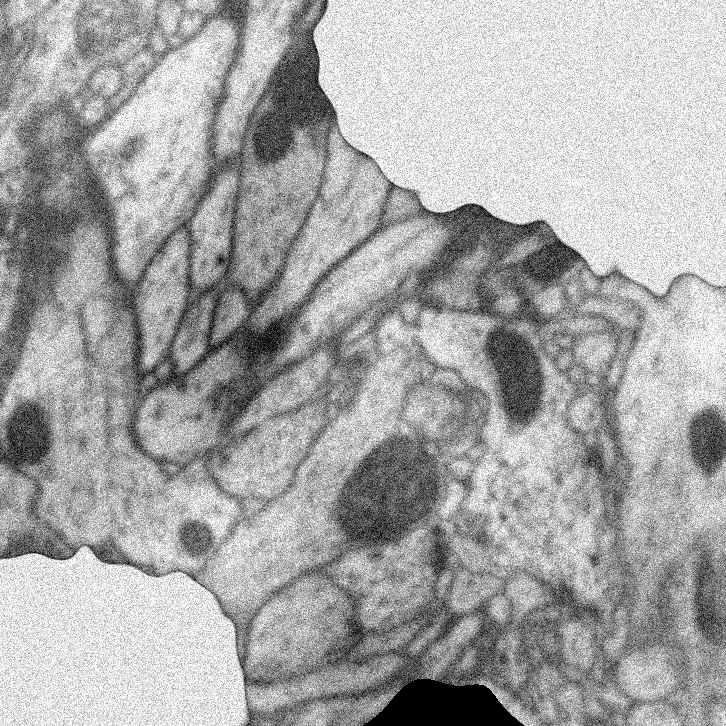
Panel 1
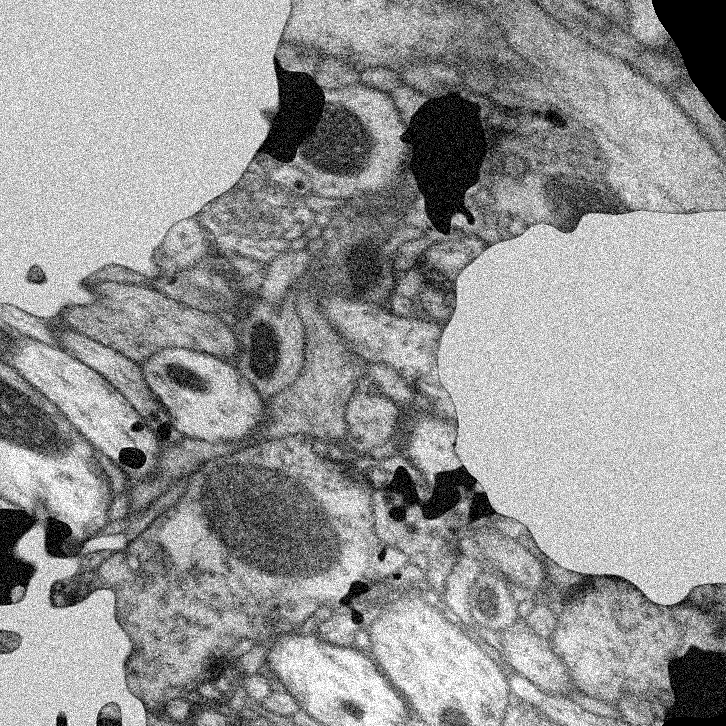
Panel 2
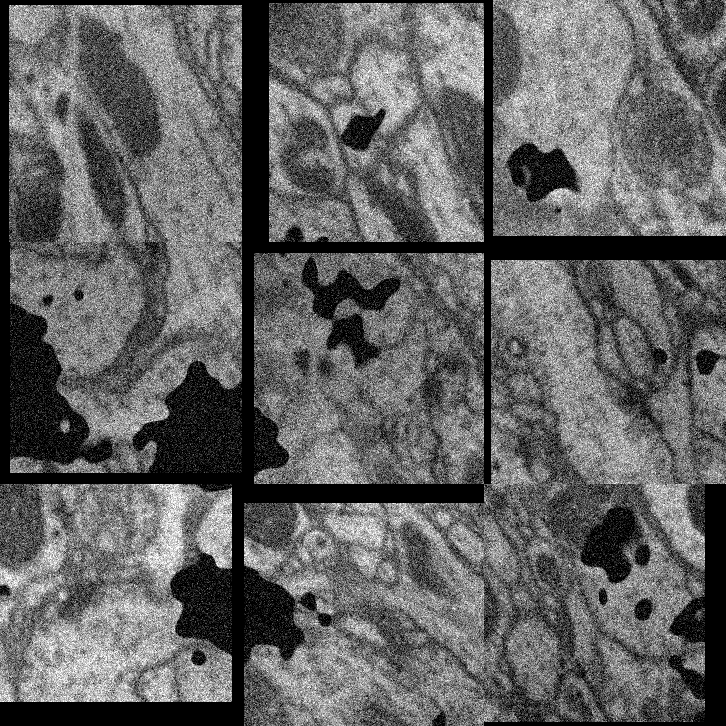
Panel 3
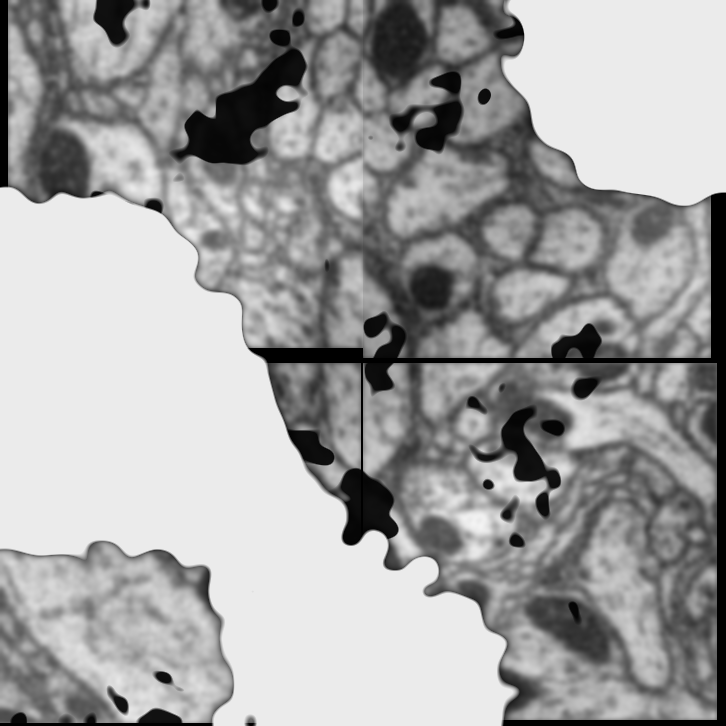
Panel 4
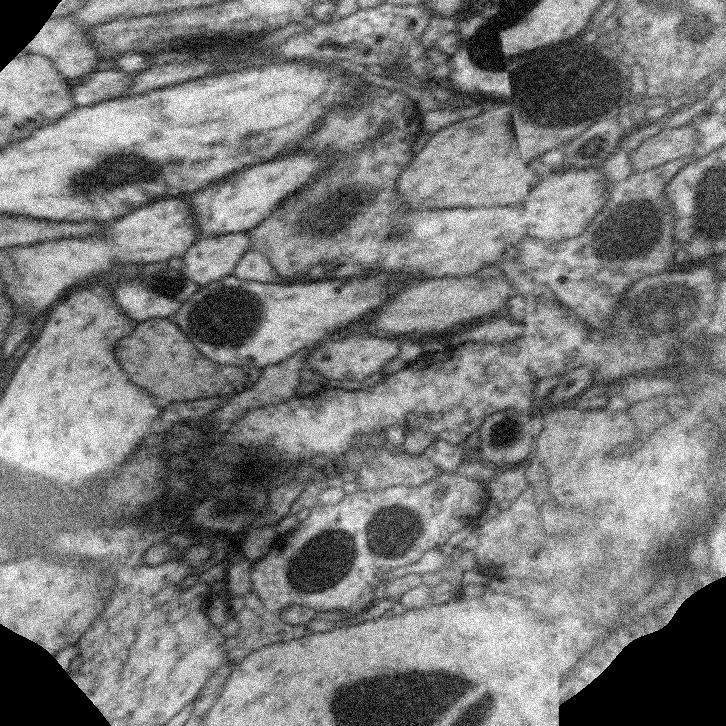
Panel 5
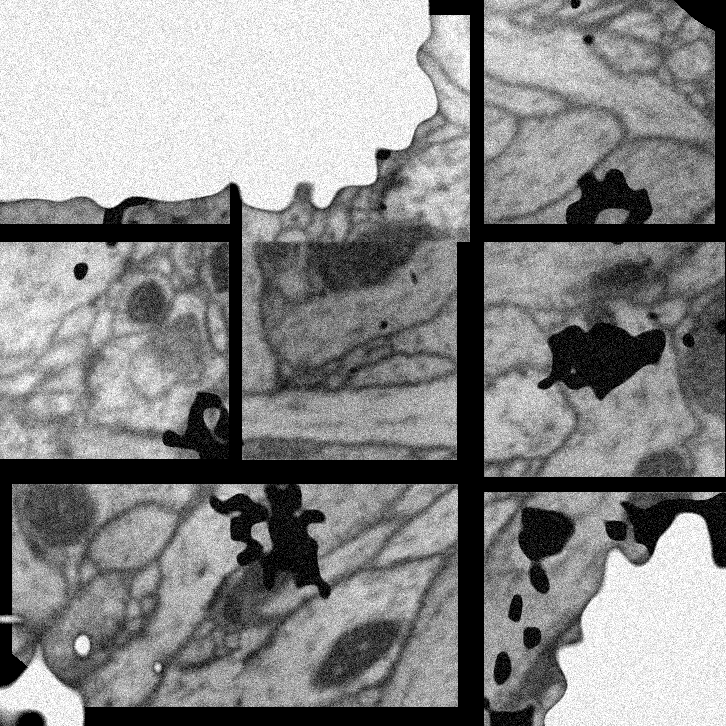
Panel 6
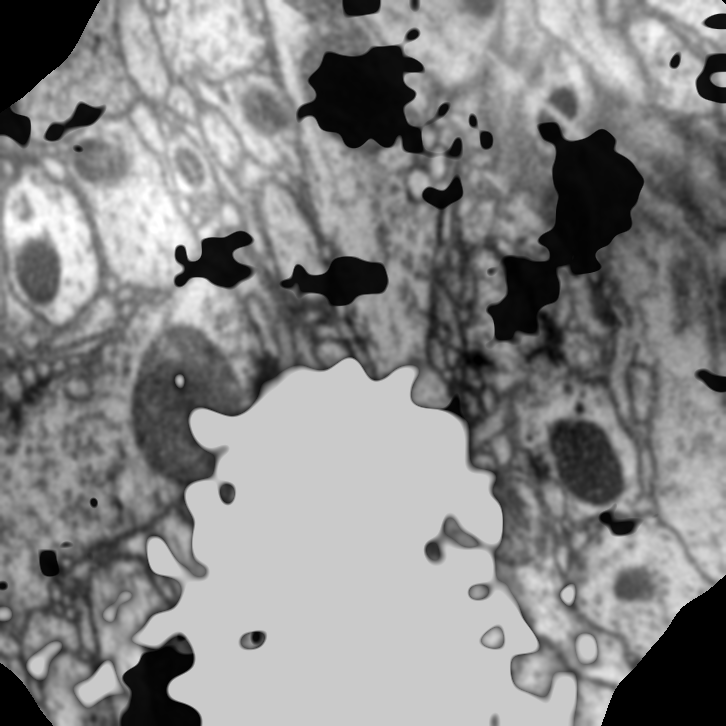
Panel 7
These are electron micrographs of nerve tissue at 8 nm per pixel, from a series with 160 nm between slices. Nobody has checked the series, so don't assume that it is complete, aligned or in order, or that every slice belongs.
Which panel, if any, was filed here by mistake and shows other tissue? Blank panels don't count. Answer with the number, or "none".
4

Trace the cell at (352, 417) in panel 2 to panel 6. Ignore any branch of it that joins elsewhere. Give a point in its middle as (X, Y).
(401, 368)

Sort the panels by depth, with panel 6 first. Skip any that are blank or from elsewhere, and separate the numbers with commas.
6, 1, 5, 3, 7, 2

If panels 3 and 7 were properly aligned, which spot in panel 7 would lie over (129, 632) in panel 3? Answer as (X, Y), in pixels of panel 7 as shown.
(585, 597)

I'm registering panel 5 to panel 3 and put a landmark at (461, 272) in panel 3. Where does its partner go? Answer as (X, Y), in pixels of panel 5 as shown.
(555, 375)

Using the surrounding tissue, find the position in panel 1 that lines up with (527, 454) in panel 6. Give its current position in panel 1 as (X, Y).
(171, 382)

